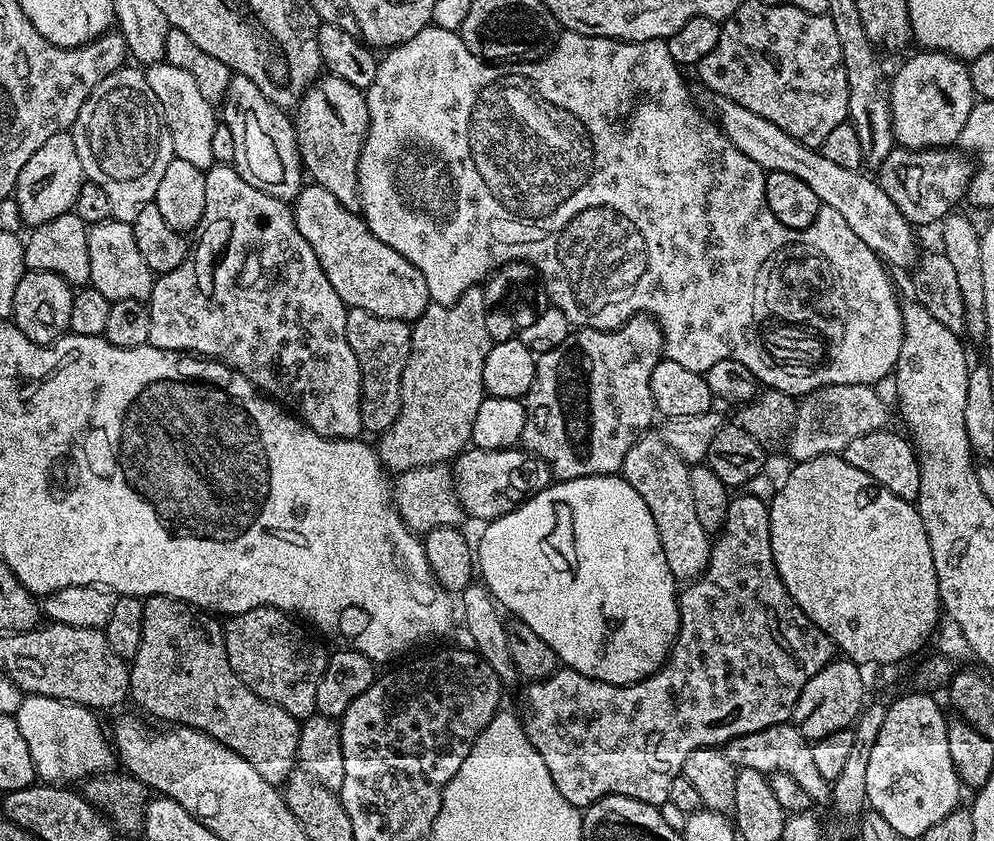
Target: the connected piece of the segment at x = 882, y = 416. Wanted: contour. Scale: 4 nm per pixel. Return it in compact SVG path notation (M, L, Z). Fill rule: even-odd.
M831 384L815 388L797 403L792 428L786 433L786 445L793 461L843 453L845 446L862 434L887 429L889 405L878 398L870 384Z

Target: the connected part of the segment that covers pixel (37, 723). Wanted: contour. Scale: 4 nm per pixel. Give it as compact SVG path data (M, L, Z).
M25 695L22 706L16 711L18 730L30 746L30 758L36 767L36 775L44 782L79 781L89 774L104 774L114 764L114 745L109 733L91 708L71 704L58 698Z

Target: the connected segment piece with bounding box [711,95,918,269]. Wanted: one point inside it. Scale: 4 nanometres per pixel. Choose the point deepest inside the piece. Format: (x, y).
(863, 204)

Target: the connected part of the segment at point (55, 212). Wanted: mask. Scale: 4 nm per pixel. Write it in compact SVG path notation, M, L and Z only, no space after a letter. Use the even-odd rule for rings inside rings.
M71 131L59 132L54 134L54 138L46 138L46 142L42 142L42 146L34 150L30 162L22 166L22 174L18 174L14 199L18 202L18 210L22 210L25 225L45 224L73 211L78 190L85 179L82 162L78 162L78 150L74 150Z

